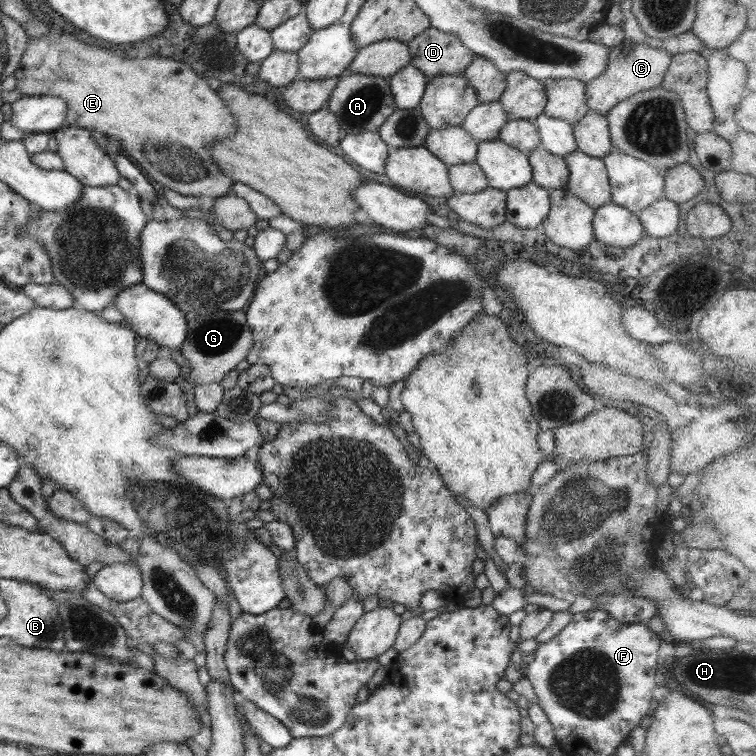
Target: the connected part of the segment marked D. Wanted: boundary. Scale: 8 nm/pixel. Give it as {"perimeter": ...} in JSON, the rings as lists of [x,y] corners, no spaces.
{"perimeter":[[[434,28],[422,30],[408,43],[410,64],[427,78],[457,74],[462,75],[475,54],[461,44],[457,35]]]}

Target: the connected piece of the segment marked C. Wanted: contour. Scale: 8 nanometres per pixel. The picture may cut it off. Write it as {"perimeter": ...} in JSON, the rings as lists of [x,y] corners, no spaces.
{"perimeter":[[[623,40],[611,47],[606,69],[597,78],[585,82],[584,95],[588,110],[606,115],[618,102],[643,90],[657,88],[670,62],[671,54],[645,44]]]}

